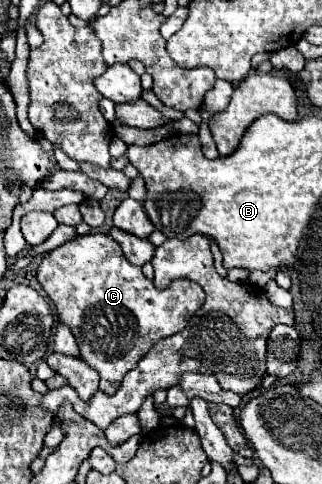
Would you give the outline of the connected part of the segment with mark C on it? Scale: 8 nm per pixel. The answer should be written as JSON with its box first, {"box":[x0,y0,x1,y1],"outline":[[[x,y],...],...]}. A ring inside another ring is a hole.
{"box":[36,233,204,395],"outline":[[[88,233],[88,235],[78,235],[64,245],[52,249],[50,253],[44,255],[36,279],[46,291],[46,295],[54,301],[58,309],[58,319],[70,327],[74,333],[78,347],[80,347],[80,357],[100,375],[100,389],[106,391],[106,395],[114,395],[118,391],[124,375],[132,371],[138,361],[158,343],[158,339],[170,337],[178,331],[182,331],[190,317],[202,307],[204,303],[204,291],[198,287],[198,283],[188,281],[188,279],[174,279],[170,287],[166,289],[156,289],[150,279],[144,277],[142,269],[128,263],[128,259],[122,255],[120,245],[104,233]]]}

